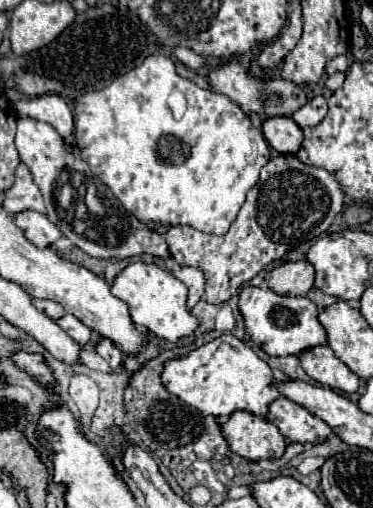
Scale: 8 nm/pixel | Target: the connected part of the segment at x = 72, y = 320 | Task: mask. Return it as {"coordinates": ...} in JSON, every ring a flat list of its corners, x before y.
{"coordinates":[[68,313,64,317,60,317,60,319,56,319,56,325,62,327,78,345,86,345,90,341,90,329,80,319,76,319,76,317,68,315]]}

